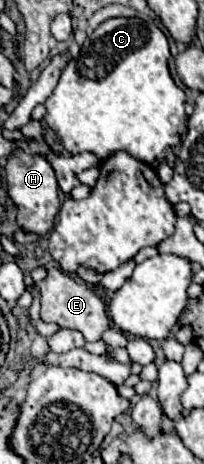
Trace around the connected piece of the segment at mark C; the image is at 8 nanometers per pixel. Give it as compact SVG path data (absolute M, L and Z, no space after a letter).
M110 18L106 22L102 22L82 44L80 48L80 56L78 60L74 58L72 62L68 62L68 66L64 68L62 76L60 76L60 82L58 86L54 88L54 92L50 94L50 98L44 102L46 106L46 122L52 130L56 130L56 134L60 136L64 148L70 152L70 154L80 154L80 152L92 152L96 154L100 160L108 158L110 154L114 154L116 150L124 150L128 152L130 156L150 164L156 156L160 156L166 148L172 148L180 142L180 130L186 130L188 116L185 112L186 94L182 88L178 88L170 76L170 70L168 70L168 56L170 56L170 50L168 50L168 40L164 36L164 32L160 28L156 28L152 22L144 22L140 18Z

